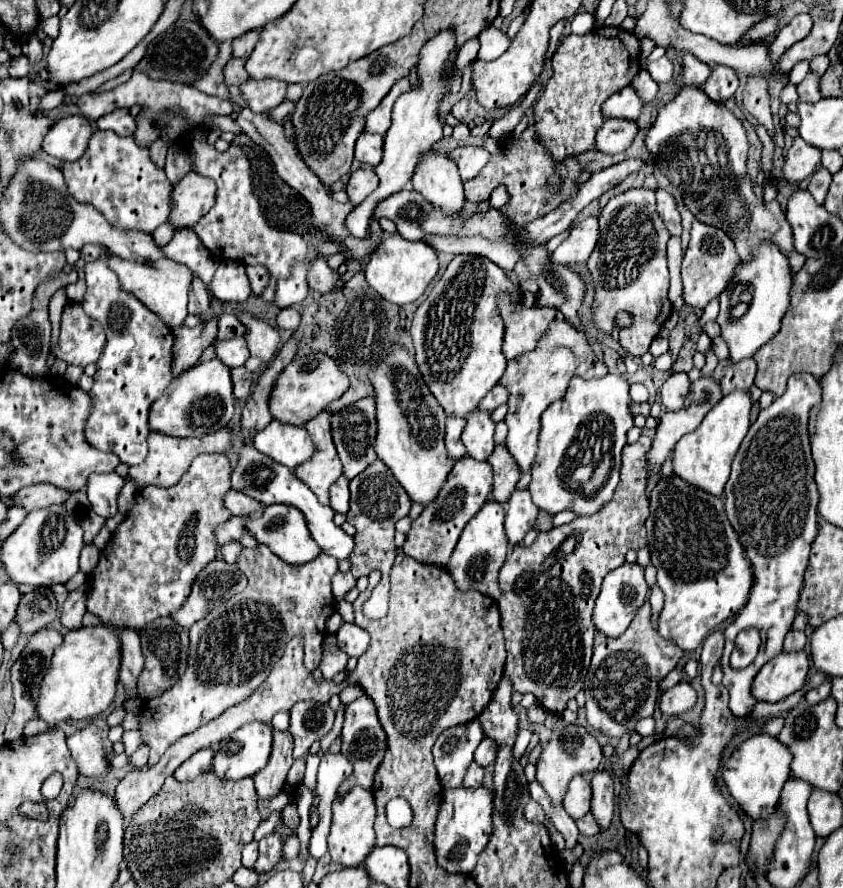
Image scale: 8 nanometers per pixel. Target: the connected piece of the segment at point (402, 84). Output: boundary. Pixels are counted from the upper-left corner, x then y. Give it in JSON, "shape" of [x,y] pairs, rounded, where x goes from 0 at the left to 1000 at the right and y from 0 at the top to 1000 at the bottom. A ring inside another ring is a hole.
{"shape":[[[478,88],[478,90],[473,90],[466,99],[464,99],[464,104],[454,110],[454,115],[440,126],[440,128],[435,128],[435,140],[433,140],[433,146],[435,149],[447,149],[447,151],[457,151],[459,146],[461,146],[461,142],[464,142],[464,122],[466,122],[466,117],[469,117],[469,113],[473,110],[473,106],[478,106],[478,104],[483,104],[483,101],[488,101],[488,92],[483,90],[483,88]]]}

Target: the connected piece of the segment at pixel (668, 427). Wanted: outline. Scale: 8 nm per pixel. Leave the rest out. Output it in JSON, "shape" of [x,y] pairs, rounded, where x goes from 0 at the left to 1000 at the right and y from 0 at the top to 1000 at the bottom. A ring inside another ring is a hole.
{"shape":[[[832,423],[829,428],[820,430],[820,439],[817,439],[817,444],[815,444],[815,448],[813,448],[810,459],[803,462],[803,464],[789,464],[789,466],[784,468],[784,473],[782,473],[779,489],[777,489],[777,493],[775,493],[775,502],[772,502],[770,514],[767,514],[770,534],[775,534],[775,532],[779,532],[779,529],[784,527],[784,523],[786,523],[786,518],[791,516],[791,511],[796,509],[796,505],[798,505],[813,489],[822,486],[822,484],[829,480],[829,475],[836,471],[836,466],[839,466],[855,448],[858,448],[855,430],[848,428],[846,423]]]}

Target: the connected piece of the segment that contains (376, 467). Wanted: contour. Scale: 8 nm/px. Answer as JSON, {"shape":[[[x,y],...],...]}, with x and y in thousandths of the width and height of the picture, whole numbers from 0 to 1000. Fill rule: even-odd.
{"shape":[[[447,518],[426,536],[421,536],[414,545],[416,550],[416,572],[412,577],[412,588],[421,592],[421,619],[416,624],[416,646],[421,651],[435,649],[440,642],[452,642],[452,646],[461,649],[461,642],[469,631],[469,588],[480,583],[488,574],[488,563],[476,550],[476,545],[464,536],[461,527]]]}

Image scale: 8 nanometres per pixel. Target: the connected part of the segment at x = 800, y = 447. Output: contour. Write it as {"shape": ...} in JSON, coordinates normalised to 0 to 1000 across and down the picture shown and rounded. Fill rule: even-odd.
{"shape":[[[943,421],[934,432],[931,444],[919,448],[912,459],[903,462],[900,471],[891,477],[886,491],[874,507],[867,536],[860,545],[860,574],[872,599],[877,601],[877,608],[896,646],[888,678],[874,691],[872,700],[858,712],[858,773],[862,773],[865,777],[865,795],[872,806],[886,806],[896,797],[898,788],[891,782],[891,768],[903,750],[926,734],[929,718],[945,694],[945,678],[953,664],[955,642],[960,637],[960,619],[972,595],[972,552],[964,538],[967,525],[962,516],[962,495],[957,484],[960,464],[972,453],[972,426],[967,426],[964,421]],[[886,707],[900,709],[903,732],[888,750],[870,755],[865,750],[865,736],[870,734],[874,714]]]}

